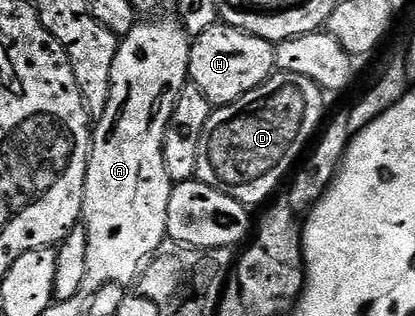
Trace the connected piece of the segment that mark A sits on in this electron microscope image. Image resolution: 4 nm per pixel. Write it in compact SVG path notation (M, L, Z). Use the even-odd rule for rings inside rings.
M149 18L146 22L139 22L134 26L134 28L128 32L126 36L118 43L117 53L115 54L115 66L111 66L111 90L109 91L109 97L107 98L107 110L103 110L103 114L96 121L95 127L91 132L91 147L89 149L89 165L87 166L87 178L85 179L85 201L83 202L83 223L85 225L85 229L87 230L87 278L83 278L83 286L81 287L81 292L85 294L92 294L94 292L98 292L100 288L103 286L107 286L108 284L119 284L122 286L132 285L133 281L137 279L138 276L141 275L143 269L148 265L149 261L154 259L158 255L159 249L157 247L160 246L161 243L166 243L167 240L167 202L171 202L171 190L174 186L174 181L169 179L169 175L167 174L167 166L163 162L163 138L167 134L167 122L171 122L171 114L175 110L175 106L177 105L177 99L180 98L181 92L185 89L185 85L189 80L189 46L191 43L190 37L187 35L184 28L181 27L180 23L176 19L170 18L170 20L153 20L157 18Z

